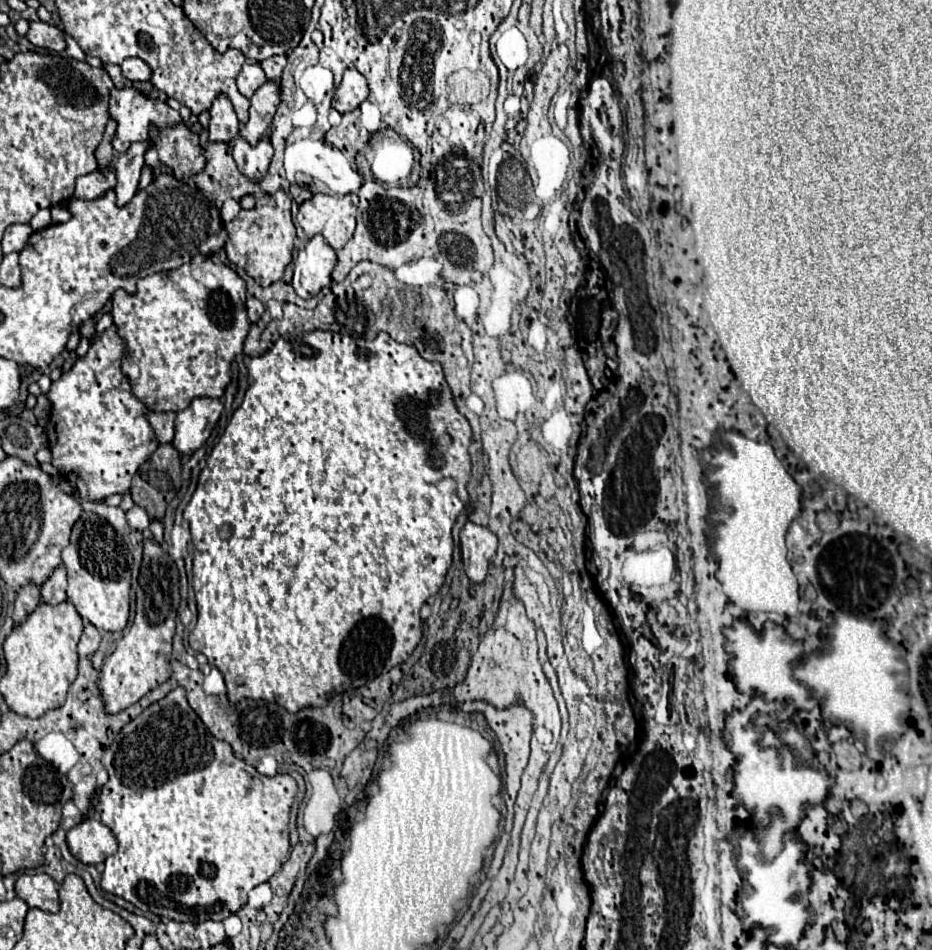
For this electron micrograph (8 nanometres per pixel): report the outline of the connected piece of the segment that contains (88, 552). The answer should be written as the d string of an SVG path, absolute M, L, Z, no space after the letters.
M81 513L71 533L71 543L61 553L67 569L67 599L75 605L83 619L89 619L97 629L123 631L129 617L131 591L131 555L125 541L115 529L95 513Z

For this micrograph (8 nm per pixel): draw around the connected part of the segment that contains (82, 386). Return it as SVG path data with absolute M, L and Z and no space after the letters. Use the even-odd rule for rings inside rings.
M111 325L95 339L89 353L51 385L47 395L51 401L51 431L47 431L51 463L75 489L71 497L79 495L91 503L129 491L135 471L157 449L155 433L145 417L147 409L133 397L129 379L121 373L123 353L125 343L117 337L117 327Z

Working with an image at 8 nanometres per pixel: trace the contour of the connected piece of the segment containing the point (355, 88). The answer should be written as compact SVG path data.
M347 69L333 97L333 107L339 113L349 113L357 109L367 99L367 95L369 95L369 87L365 77L357 69Z

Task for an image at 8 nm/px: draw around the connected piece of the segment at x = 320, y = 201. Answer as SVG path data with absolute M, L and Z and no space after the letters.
M313 195L299 207L297 223L303 227L307 237L323 235L325 241L337 251L341 249L355 231L357 195Z

